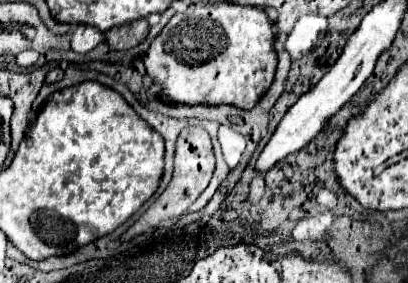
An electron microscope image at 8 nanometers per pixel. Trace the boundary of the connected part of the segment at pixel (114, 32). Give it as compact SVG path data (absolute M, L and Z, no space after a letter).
M137 19L133 23L125 23L121 27L113 27L105 31L105 41L113 51L125 51L145 41L147 37L147 19Z

